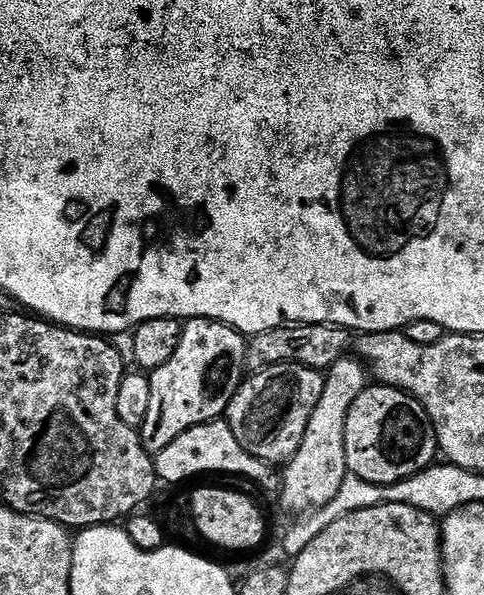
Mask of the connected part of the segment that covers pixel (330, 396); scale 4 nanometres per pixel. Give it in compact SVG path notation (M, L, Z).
M346 354L342 360L329 367L324 373L324 378L323 395L311 414L303 442L292 459L284 465L281 476L279 499L282 506L293 512L292 514L304 514L315 508L327 506L327 502L331 502L331 498L339 494L343 478L350 475L345 449L347 414L355 398L359 398L359 394L363 394L363 390L370 387L371 376L360 359Z

